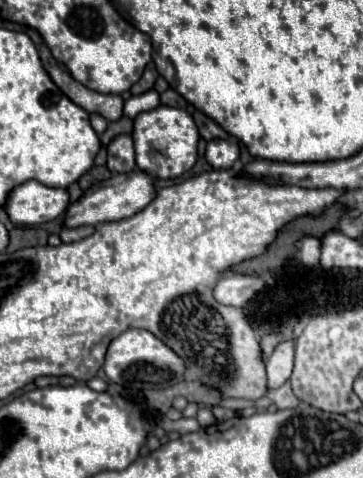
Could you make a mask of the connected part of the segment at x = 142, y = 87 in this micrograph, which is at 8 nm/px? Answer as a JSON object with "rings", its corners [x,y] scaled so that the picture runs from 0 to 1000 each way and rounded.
{"rings":[[[413,130],[408,138],[402,138],[402,146],[397,146],[397,155],[391,155],[391,163],[358,184],[358,197],[391,197],[391,192],[408,192],[408,188],[419,188],[419,180],[424,180],[424,172],[430,172],[430,163],[435,163],[435,151],[430,151],[430,142],[424,142],[424,134]]]}

